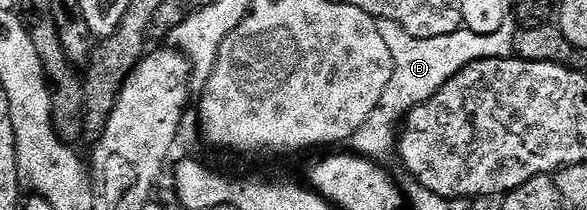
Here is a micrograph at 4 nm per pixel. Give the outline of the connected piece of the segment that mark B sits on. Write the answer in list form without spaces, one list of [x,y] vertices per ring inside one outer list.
[[[507,19],[492,35],[476,35],[465,27],[457,29],[452,35],[440,35],[432,39],[420,39],[408,35],[398,25],[387,24],[382,29],[384,43],[388,43],[388,51],[392,51],[394,70],[392,79],[372,115],[356,131],[352,138],[352,149],[355,154],[368,157],[371,161],[385,162],[389,153],[396,149],[396,130],[400,122],[417,105],[432,99],[448,79],[452,79],[464,67],[477,61],[493,57],[509,57],[514,52],[514,34],[516,25]]]

